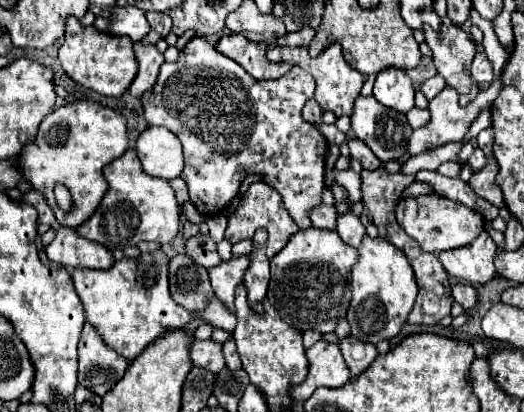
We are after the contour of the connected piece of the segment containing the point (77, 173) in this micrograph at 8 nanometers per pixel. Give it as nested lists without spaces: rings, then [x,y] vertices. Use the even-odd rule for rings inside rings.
[[[78,99],[68,105],[56,107],[52,113],[44,117],[40,123],[38,135],[26,149],[22,151],[22,159],[18,159],[18,165],[22,169],[22,175],[26,181],[32,183],[36,191],[40,191],[60,225],[64,227],[80,227],[86,223],[100,201],[104,199],[104,193],[108,191],[108,183],[104,179],[104,167],[128,151],[128,127],[126,117],[110,107],[100,105],[98,101],[86,101]],[[64,183],[74,199],[74,209],[70,213],[64,213],[54,196],[54,185]]]

